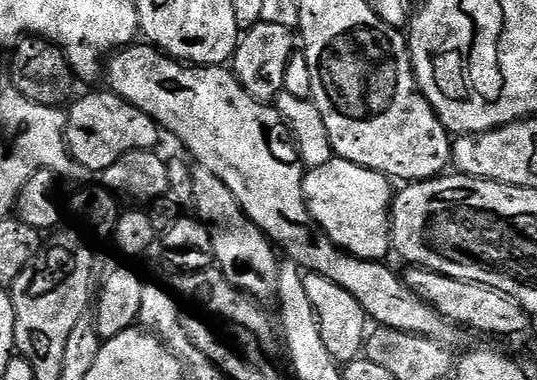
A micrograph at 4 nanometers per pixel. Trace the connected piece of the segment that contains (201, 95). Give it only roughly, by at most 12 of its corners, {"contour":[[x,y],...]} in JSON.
{"contour":[[138,42],[109,91],[170,131],[299,268],[375,325],[465,349],[389,263],[337,248],[306,205],[277,107],[229,67]]}

